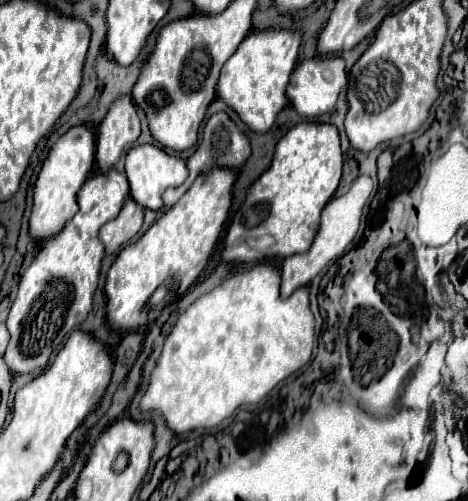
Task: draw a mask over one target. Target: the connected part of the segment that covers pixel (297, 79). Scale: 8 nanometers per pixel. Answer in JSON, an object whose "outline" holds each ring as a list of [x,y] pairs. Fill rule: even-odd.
{"outline":[[[341,56],[309,58],[299,62],[297,68],[293,70],[287,86],[287,98],[301,116],[319,116],[335,110],[337,96],[345,84],[347,84],[347,72],[345,72],[345,60]]]}

